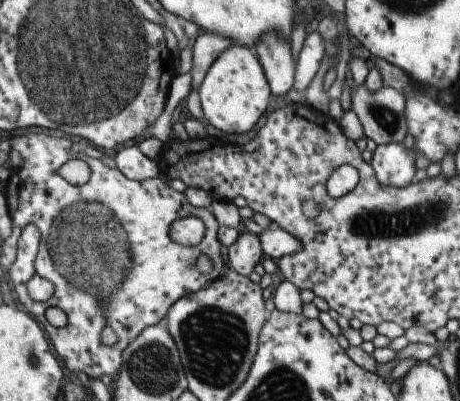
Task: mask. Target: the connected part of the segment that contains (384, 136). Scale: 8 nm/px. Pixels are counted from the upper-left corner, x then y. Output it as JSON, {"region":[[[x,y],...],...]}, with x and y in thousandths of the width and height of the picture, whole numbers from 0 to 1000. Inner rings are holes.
{"region":[[[761,207],[757,227],[761,227],[763,277],[778,294],[796,344],[807,347],[817,362],[874,354],[878,339],[885,337],[874,229],[852,222],[852,217],[826,214],[813,232],[813,227],[800,227],[791,217],[791,207],[783,207],[783,212]]]}

